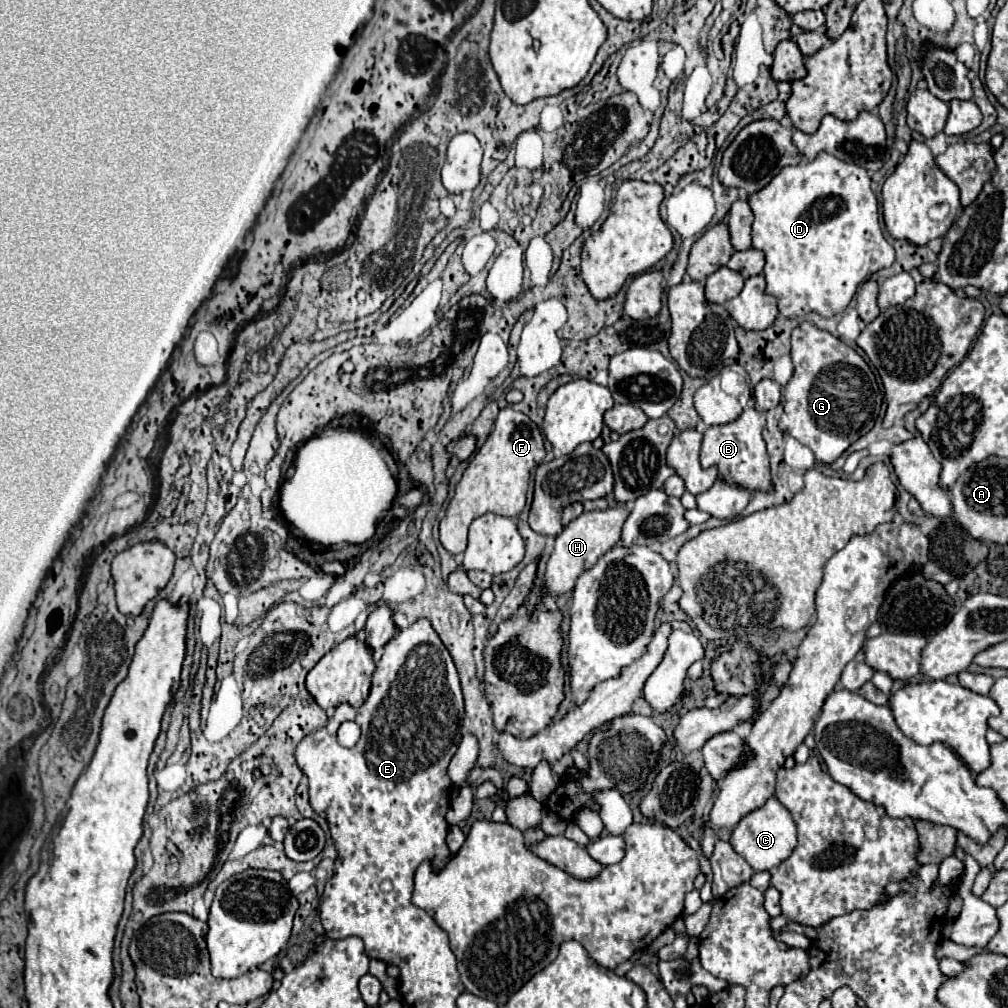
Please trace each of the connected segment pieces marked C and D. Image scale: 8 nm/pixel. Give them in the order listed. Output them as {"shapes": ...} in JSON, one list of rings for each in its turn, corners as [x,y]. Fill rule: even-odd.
{"shapes":[[[[771,796],[761,808],[749,812],[745,818],[741,818],[741,822],[737,822],[737,826],[731,832],[729,842],[731,842],[733,850],[739,856],[743,856],[755,872],[773,870],[797,846],[797,830],[795,830],[793,816],[789,814],[789,810],[785,810],[785,806],[781,806],[781,802],[777,802],[775,796]]],[[[821,152],[813,162],[785,166],[747,202],[753,212],[753,248],[765,254],[765,292],[777,298],[779,314],[785,318],[799,318],[809,312],[829,318],[843,312],[859,284],[869,280],[869,274],[889,268],[895,260],[895,250],[885,240],[879,226],[879,202],[871,190],[867,170],[847,164],[827,152]]]]}

